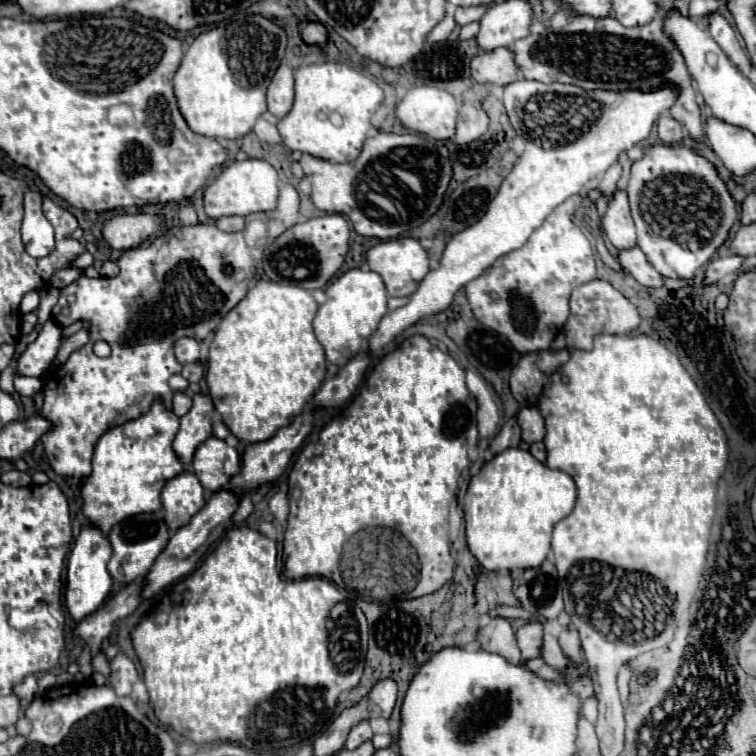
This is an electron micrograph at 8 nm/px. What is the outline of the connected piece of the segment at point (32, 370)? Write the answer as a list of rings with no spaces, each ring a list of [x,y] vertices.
[[[48,320],[40,330],[38,338],[26,348],[26,352],[18,360],[18,374],[22,376],[42,376],[52,368],[56,354],[62,346],[62,326],[54,320]]]

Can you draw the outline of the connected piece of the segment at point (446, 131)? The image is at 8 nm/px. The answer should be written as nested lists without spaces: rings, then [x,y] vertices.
[[[416,86],[400,100],[396,116],[410,130],[434,140],[448,140],[456,132],[458,102],[446,90]]]

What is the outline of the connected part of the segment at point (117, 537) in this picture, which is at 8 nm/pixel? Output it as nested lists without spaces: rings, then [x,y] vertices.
[[[150,512],[150,514],[138,514],[138,516],[132,516],[132,518],[118,522],[110,530],[108,538],[110,538],[110,544],[114,548],[114,554],[108,562],[108,572],[120,584],[130,584],[130,582],[144,578],[148,574],[148,570],[152,568],[158,554],[166,548],[170,534],[168,534],[166,522],[162,518],[162,512]]]

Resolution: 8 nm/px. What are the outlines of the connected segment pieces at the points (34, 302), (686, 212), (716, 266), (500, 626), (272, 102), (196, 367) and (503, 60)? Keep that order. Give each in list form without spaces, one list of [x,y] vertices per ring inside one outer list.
[[[28,292],[24,298],[22,298],[22,304],[20,304],[20,312],[22,314],[28,314],[28,312],[34,312],[40,304],[40,298],[38,298],[38,292]]]
[[[656,144],[646,148],[644,156],[632,162],[626,192],[638,232],[636,244],[648,262],[666,278],[694,278],[726,242],[738,218],[736,202],[714,164],[700,156],[696,148],[680,144]]]
[[[728,254],[728,256],[722,256],[722,258],[716,258],[714,262],[710,262],[708,270],[706,270],[706,284],[714,284],[714,282],[720,282],[724,280],[726,276],[730,274],[736,274],[740,270],[744,262],[744,256],[738,256],[738,254]]]
[[[492,618],[488,626],[478,630],[478,646],[480,650],[500,654],[510,660],[510,664],[522,664],[522,654],[516,644],[516,634],[508,620]]]
[[[284,62],[280,64],[280,68],[276,70],[270,86],[268,86],[268,110],[276,116],[276,118],[284,118],[292,104],[294,104],[294,74],[290,64],[284,66]]]
[[[202,362],[184,364],[184,366],[182,366],[182,376],[184,376],[188,382],[200,382],[200,378],[204,376],[204,364],[202,364]]]
[[[496,48],[494,52],[484,52],[472,58],[470,62],[472,76],[476,82],[500,84],[506,86],[518,80],[518,68],[512,60],[512,52],[508,48]]]

